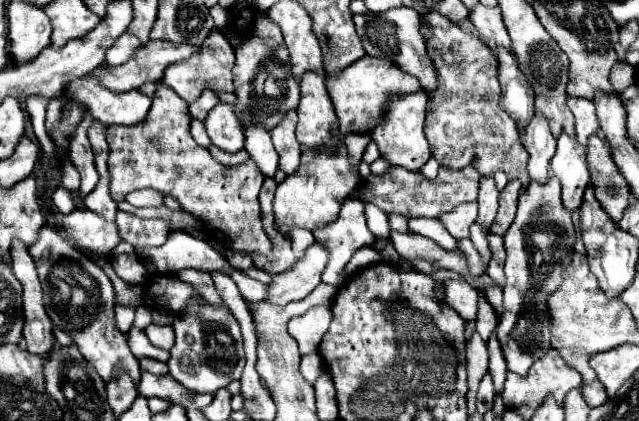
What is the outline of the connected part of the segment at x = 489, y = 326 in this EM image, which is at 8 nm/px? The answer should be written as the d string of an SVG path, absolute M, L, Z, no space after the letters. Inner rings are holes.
M480 296L480 300L478 300L476 330L478 330L478 334L482 336L482 340L484 340L484 342L488 340L488 336L490 336L490 334L492 334L492 330L496 328L496 322L498 322L496 312L494 312L494 310L492 310L492 306L486 302L486 298L484 298L484 296Z

